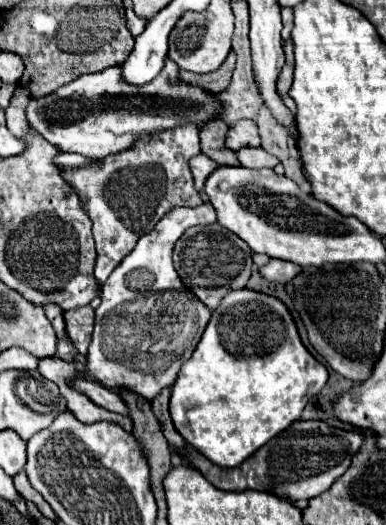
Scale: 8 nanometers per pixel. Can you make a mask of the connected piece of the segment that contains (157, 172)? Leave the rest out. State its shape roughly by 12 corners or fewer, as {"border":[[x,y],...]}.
{"border":[[198,127],[62,167],[92,221],[104,285],[170,209],[202,203]]}

